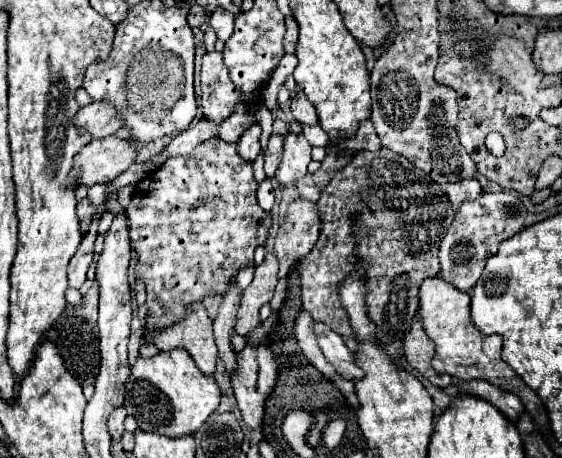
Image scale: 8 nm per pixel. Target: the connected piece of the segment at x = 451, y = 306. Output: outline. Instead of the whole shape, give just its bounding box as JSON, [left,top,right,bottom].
[419,275,545,431]

